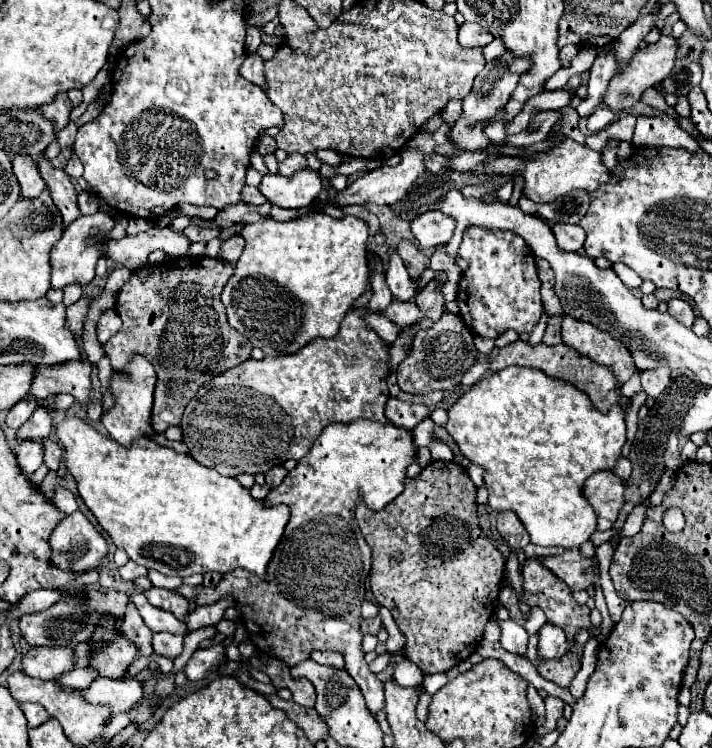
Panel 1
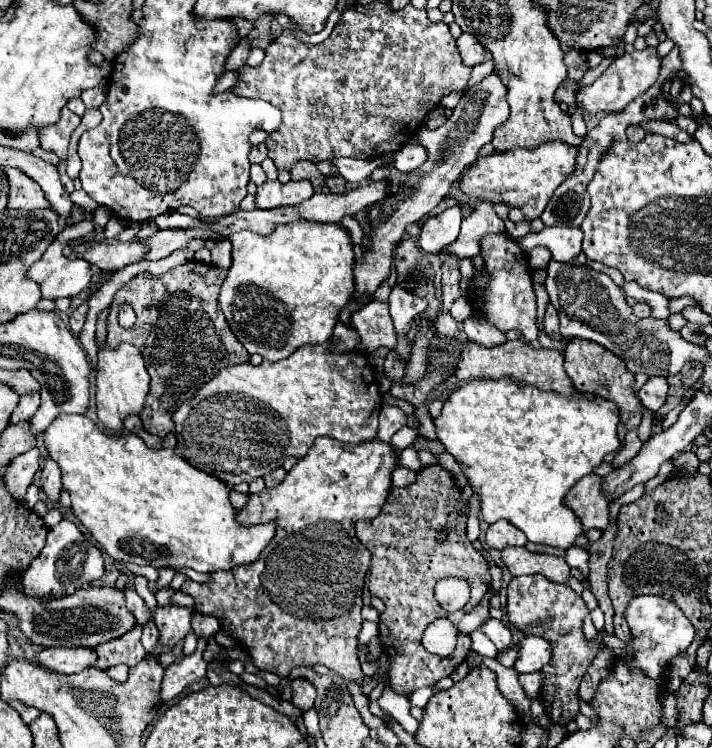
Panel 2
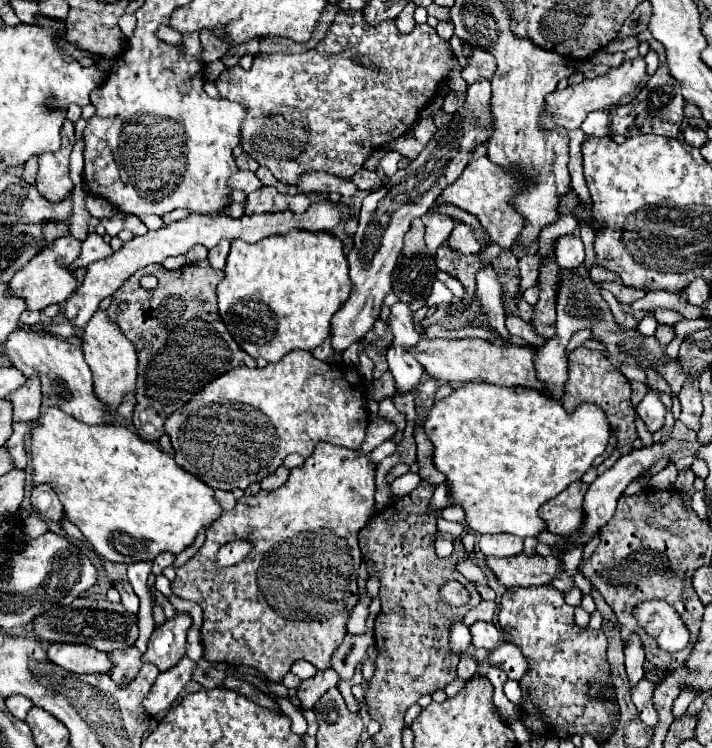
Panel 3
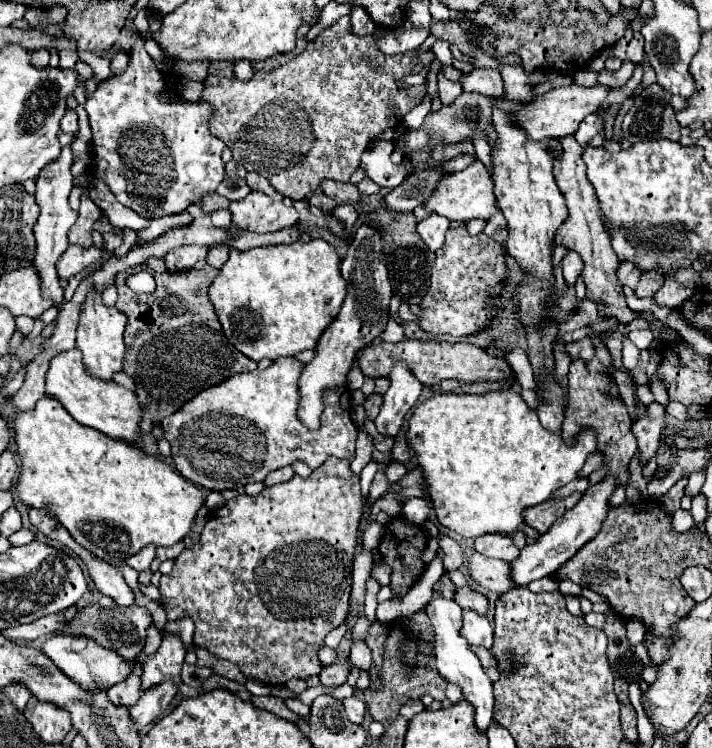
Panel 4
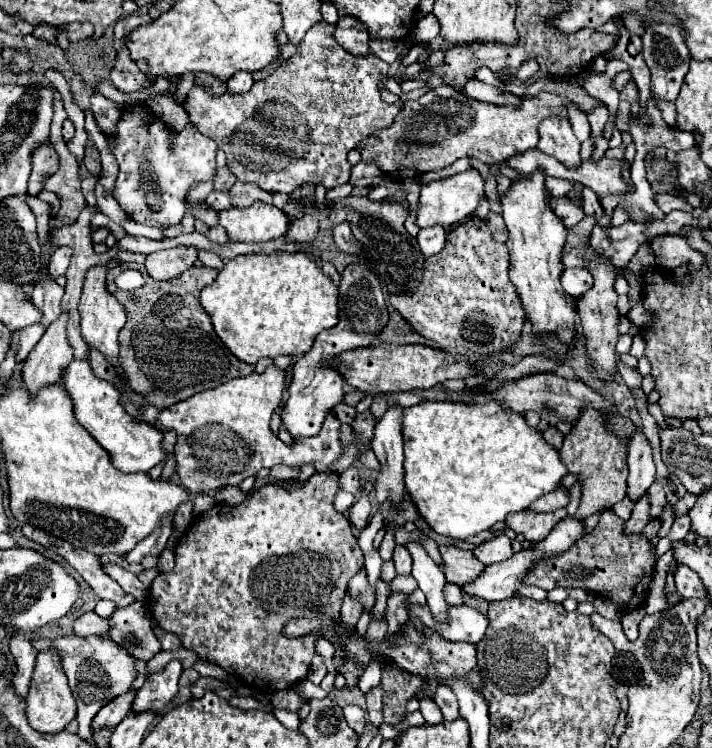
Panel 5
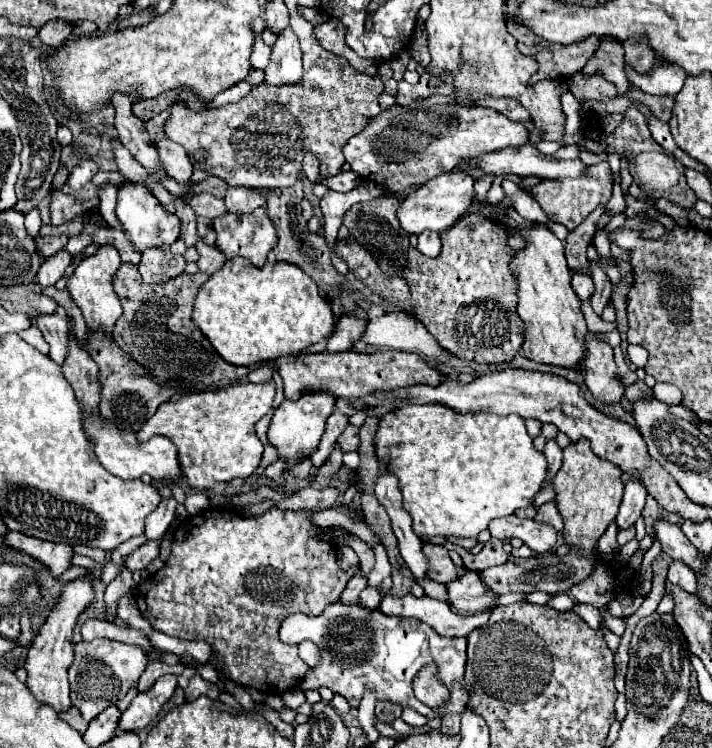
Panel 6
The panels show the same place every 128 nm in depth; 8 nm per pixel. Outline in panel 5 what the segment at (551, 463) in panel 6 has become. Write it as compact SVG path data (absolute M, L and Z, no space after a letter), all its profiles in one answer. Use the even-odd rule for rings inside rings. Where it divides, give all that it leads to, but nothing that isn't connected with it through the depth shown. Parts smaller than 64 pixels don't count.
M548 428L544 434L544 440L548 442L548 444L552 444L556 450L560 450L562 448L562 432L558 432L558 428Z

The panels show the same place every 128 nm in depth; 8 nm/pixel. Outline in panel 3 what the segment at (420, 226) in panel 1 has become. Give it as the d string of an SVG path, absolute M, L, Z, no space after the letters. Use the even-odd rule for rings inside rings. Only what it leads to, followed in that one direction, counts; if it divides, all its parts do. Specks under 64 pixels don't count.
M430 214L426 216L426 234L424 234L424 240L426 240L426 246L428 246L428 252L434 256L438 246L450 236L454 228L454 222L450 216L444 216L444 214ZM440 271L436 272L436 278L445 283L445 285L452 291L454 297L462 298L464 296L464 287L455 278L452 278L446 273Z

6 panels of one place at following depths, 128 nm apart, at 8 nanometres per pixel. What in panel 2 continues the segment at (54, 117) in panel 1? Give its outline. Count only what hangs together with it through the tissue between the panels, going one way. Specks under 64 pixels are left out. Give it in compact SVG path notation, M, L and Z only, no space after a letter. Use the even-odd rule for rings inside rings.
M64 108L60 120L40 132L40 148L54 152L60 160L66 160L68 140L78 124L80 124L80 116L76 116L68 108Z

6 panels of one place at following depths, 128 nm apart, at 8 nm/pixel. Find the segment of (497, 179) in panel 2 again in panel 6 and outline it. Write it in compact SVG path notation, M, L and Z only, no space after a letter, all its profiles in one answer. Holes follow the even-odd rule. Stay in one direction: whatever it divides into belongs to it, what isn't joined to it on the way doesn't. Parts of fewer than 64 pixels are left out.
M452 170L448 174L440 174L432 180L428 180L424 186L412 190L400 204L396 216L400 220L400 226L408 234L422 234L424 230L434 230L434 232L444 232L452 228L460 220L460 216L466 214L468 206L472 204L472 194L474 194L474 178L468 176L466 172Z

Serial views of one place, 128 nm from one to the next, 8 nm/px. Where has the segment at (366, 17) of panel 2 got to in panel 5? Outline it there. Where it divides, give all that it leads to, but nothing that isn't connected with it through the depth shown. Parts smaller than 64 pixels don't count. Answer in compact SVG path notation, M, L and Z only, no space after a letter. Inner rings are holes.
M318 22L312 30L306 32L300 42L298 54L278 66L268 78L254 82L250 92L212 96L206 88L194 86L186 100L184 110L188 112L188 122L198 128L204 136L212 138L220 150L226 154L228 170L240 182L254 182L266 192L284 192L300 188L302 184L318 184L322 182L328 190L340 184L346 184L350 178L350 164L346 160L348 152L360 144L366 136L370 136L378 128L388 128L394 122L394 116L400 112L402 102L386 104L380 98L378 82L386 76L388 64L384 64L376 56L356 58L332 38L334 24Z

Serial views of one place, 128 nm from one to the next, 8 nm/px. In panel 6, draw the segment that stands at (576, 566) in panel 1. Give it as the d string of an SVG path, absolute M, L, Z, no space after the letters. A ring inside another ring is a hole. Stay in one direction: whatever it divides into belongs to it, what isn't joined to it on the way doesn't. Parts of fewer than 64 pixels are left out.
M424 544L422 552L428 558L428 570L426 570L428 578L432 578L436 582L442 582L442 584L452 582L452 580L458 578L456 576L456 568L454 568L446 548L434 546L434 544Z

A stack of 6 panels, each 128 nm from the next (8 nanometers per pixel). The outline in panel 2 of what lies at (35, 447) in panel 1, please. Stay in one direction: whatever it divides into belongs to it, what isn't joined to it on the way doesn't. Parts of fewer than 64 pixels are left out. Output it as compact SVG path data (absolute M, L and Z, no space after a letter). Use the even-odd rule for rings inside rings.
M32 448L24 454L20 454L18 458L14 458L10 462L10 466L4 472L4 484L8 488L8 494L14 500L24 500L24 494L28 490L28 486L34 480L34 474L38 472L38 458L40 458L40 450Z

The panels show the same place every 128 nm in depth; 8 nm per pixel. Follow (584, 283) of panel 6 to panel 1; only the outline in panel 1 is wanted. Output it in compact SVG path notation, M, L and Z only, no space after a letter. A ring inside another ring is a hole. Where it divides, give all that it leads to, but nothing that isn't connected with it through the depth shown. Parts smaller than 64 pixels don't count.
M554 224L552 234L556 234L556 244L564 252L578 252L586 240L586 232L572 224Z

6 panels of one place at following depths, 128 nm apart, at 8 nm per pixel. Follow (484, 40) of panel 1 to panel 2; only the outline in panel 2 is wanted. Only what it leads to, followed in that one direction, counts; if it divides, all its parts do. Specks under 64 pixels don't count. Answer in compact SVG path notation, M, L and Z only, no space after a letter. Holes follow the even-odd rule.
M464 32L456 40L456 44L458 44L458 50L460 50L460 56L462 56L464 64L468 64L470 68L474 68L476 64L482 64L482 62L492 60L490 52L486 52L484 46L472 34L468 34L468 32Z

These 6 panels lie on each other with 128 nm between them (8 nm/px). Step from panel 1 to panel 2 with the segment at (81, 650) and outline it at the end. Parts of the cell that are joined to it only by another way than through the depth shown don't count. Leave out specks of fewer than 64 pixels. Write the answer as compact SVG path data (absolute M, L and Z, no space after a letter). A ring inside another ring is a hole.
M134 626L130 632L126 632L124 636L104 642L96 648L98 660L96 660L96 668L112 668L116 664L126 664L126 666L136 666L144 656L144 646L140 642L140 634L142 628Z

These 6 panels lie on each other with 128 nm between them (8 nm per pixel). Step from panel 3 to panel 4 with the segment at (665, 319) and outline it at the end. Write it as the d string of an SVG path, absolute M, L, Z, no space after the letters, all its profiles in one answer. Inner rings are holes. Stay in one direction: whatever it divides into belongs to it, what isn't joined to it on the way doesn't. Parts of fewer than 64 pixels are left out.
M566 136L560 138L560 160L556 160L556 184L566 200L568 206L568 220L562 224L562 228L558 230L556 236L556 246L566 246L570 250L574 250L576 254L580 254L582 262L584 262L584 284L586 284L586 298L590 298L596 304L604 304L604 318L614 318L618 324L628 324L632 322L636 316L634 312L628 308L624 292L622 292L622 284L616 276L618 270L618 256L612 250L610 244L610 236L604 232L602 220L600 220L600 202L596 200L594 188L586 178L586 164L582 160L584 148L574 140L574 136Z

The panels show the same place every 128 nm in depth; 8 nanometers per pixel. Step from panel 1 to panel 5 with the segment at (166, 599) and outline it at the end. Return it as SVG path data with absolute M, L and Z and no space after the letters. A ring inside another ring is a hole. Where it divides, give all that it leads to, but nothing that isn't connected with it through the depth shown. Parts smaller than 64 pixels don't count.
M172 660L164 672L150 674L144 686L136 692L136 698L132 702L132 712L140 714L152 710L154 714L160 714L162 708L176 696L180 674L182 666L178 660Z

